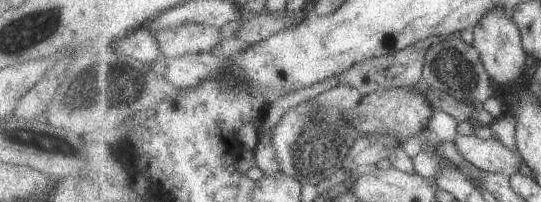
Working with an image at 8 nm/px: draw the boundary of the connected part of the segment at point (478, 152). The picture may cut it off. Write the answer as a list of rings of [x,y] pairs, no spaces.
[[[477,135],[459,136],[457,143],[459,151],[467,161],[480,167],[483,171],[505,173],[513,177],[521,171],[524,157],[517,151],[511,151],[495,138],[484,139]]]

